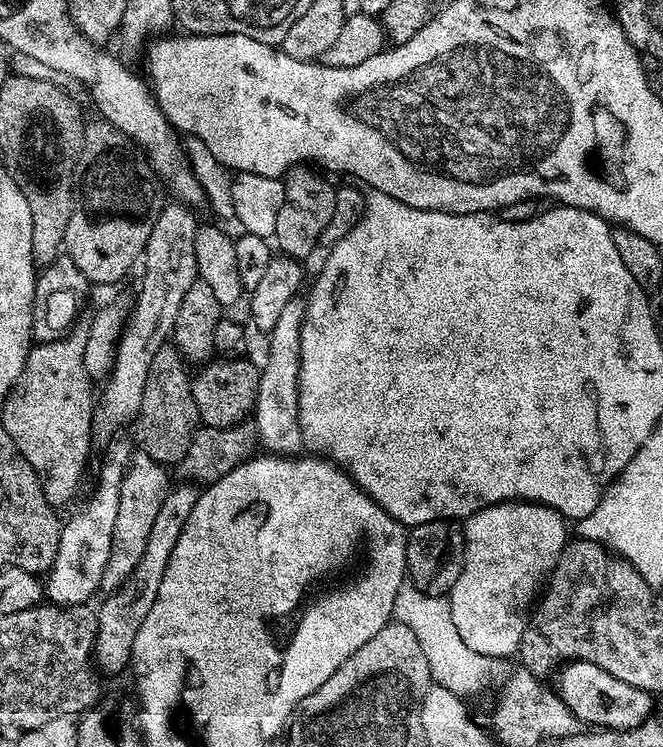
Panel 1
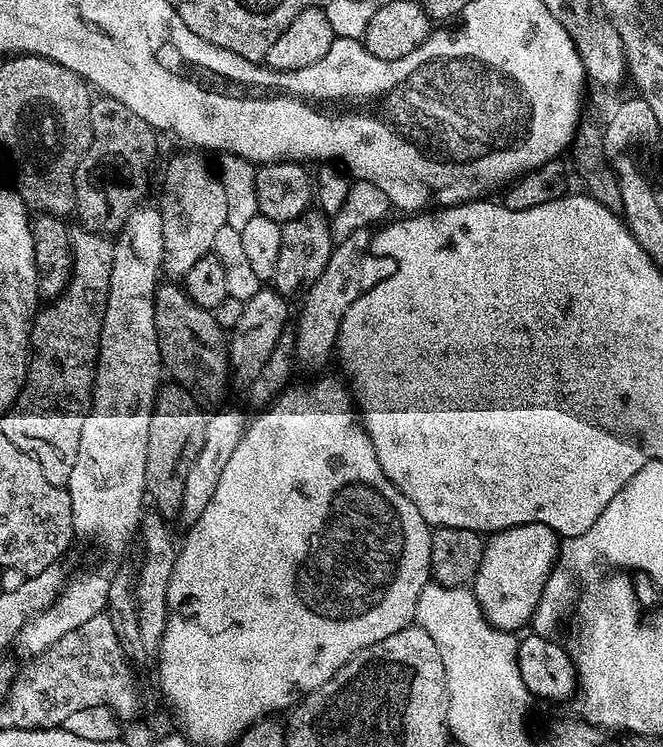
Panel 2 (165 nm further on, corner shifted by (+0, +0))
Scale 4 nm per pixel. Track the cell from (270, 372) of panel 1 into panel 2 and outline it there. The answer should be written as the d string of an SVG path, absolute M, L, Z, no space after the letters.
M369 229L354 230L350 238L339 241L330 254L330 262L326 262L326 270L318 277L318 282L310 286L310 290L302 297L304 305L300 308L300 317L295 317L294 329L296 332L296 357L295 359L305 364L308 368L320 368L328 360L328 355L333 355L336 339L340 333L340 323L346 310L360 295L361 285L356 285L356 267L360 264L364 252L370 248Z

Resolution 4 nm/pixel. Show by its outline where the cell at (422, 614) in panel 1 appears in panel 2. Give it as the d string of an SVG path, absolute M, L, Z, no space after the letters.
M435 582L428 583L422 594L418 594L415 623L434 638L434 646L438 646L438 654L442 654L448 687L448 720L488 720L488 724L520 720L520 724L530 724L530 697L522 682L522 674L518 674L517 645L509 633L498 632L489 624L471 587L447 588Z

